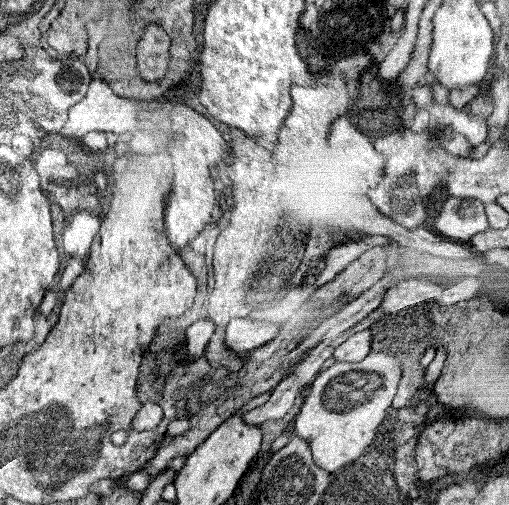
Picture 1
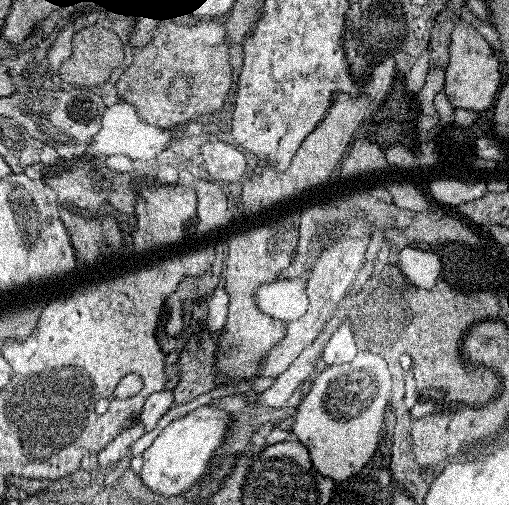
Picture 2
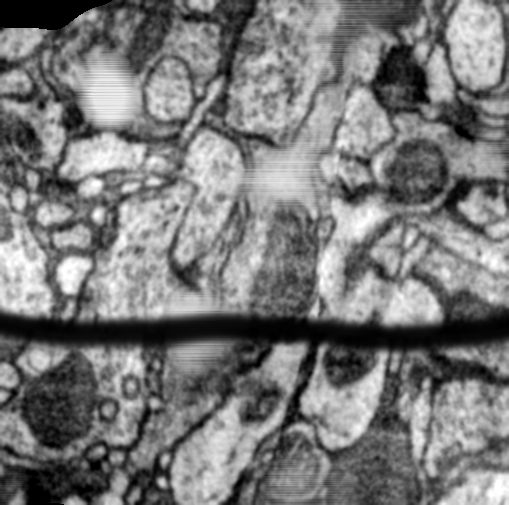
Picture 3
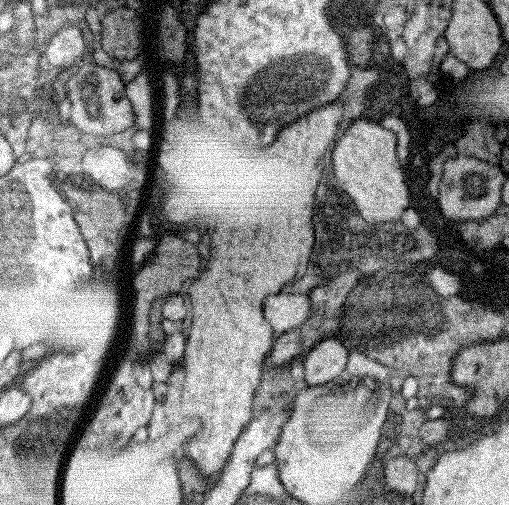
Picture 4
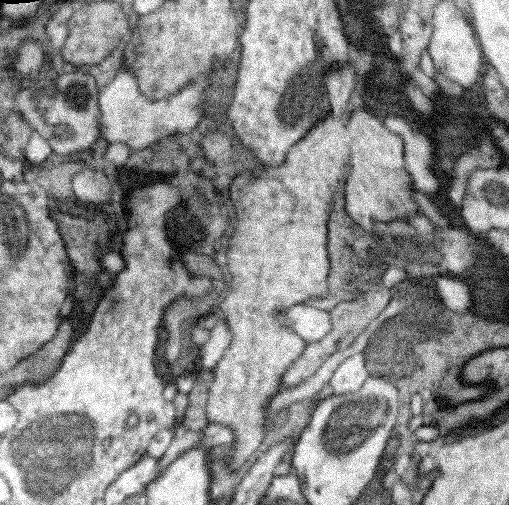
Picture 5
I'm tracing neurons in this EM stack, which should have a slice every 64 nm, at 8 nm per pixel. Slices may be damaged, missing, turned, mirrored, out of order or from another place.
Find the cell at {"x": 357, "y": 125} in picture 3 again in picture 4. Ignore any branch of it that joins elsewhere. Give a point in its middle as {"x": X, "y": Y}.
{"x": 366, "y": 167}

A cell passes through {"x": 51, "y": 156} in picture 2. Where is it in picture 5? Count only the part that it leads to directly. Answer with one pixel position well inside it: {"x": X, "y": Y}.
{"x": 38, "y": 149}

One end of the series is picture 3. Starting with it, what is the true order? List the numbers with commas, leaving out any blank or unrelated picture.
3, 1, 2, 5, 4

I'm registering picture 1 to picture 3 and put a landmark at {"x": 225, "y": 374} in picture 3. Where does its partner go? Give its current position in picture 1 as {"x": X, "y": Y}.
{"x": 239, "y": 391}

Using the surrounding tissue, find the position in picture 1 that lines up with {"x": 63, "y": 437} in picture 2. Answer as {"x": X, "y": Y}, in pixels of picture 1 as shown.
{"x": 71, "y": 468}

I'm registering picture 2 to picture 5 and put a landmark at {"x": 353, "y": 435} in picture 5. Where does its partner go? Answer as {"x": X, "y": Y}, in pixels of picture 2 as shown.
{"x": 355, "y": 408}

